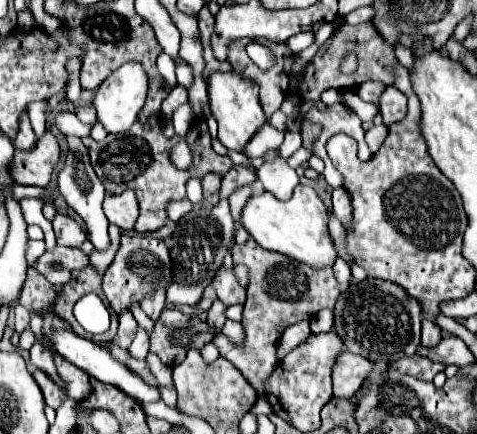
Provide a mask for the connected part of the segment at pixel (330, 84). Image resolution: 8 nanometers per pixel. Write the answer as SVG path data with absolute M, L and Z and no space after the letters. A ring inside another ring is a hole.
M365 22L359 26L343 24L333 32L329 42L317 50L315 58L305 68L305 74L303 74L303 80L299 84L297 94L303 102L319 102L319 96L323 90L327 90L327 88L357 88L361 82L369 80L371 76L379 76L379 80L383 84L393 84L395 64L397 64L397 58L395 58L393 48L377 34L377 30L373 28L371 22ZM345 54L355 54L359 60L359 66L353 74L343 74L337 68L337 64L345 58Z

